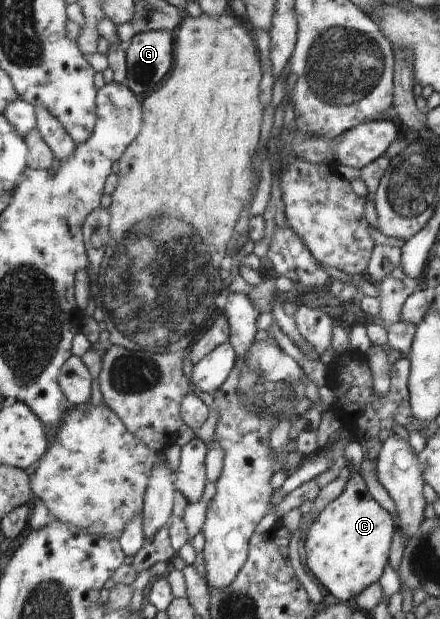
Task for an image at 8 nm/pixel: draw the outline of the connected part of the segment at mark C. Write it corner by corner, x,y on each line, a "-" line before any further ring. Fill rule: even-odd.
348,465
350,478
338,498
327,504
307,532
305,541
306,566
314,580
326,588
329,599
333,601
347,602
355,598
365,588
377,583
385,566
389,563
389,550
391,550
391,538
396,531
396,524
391,514
383,509
367,490
365,481
354,466

